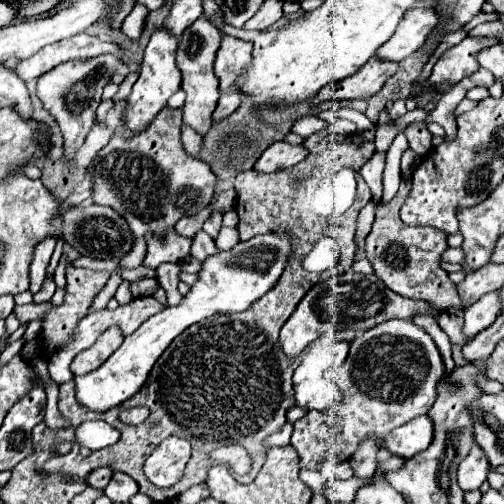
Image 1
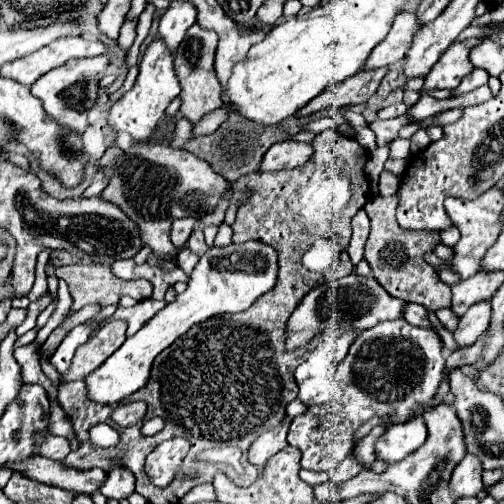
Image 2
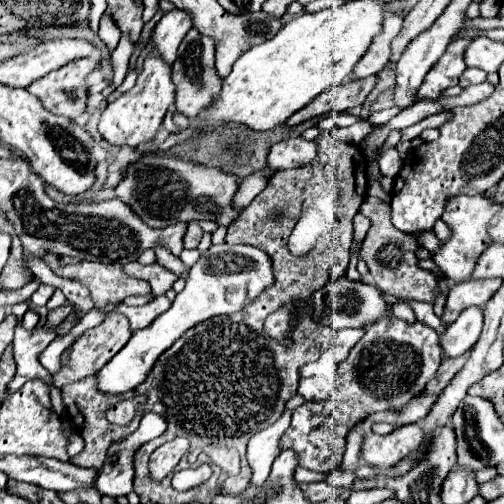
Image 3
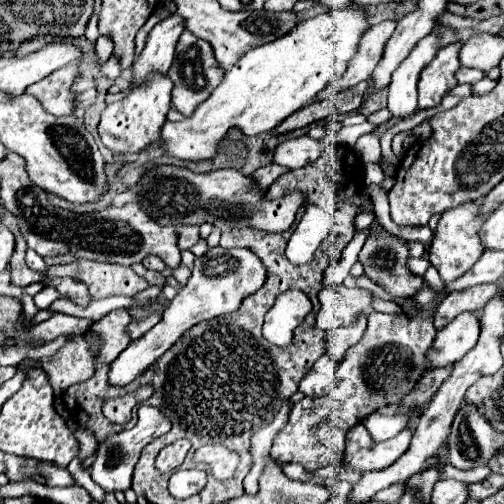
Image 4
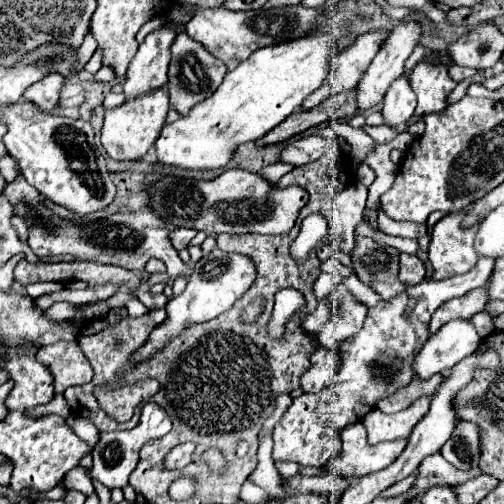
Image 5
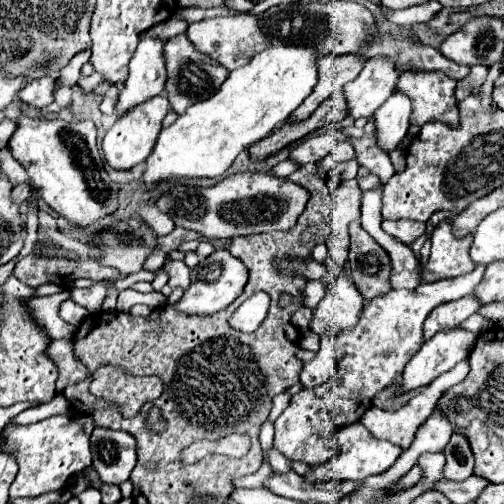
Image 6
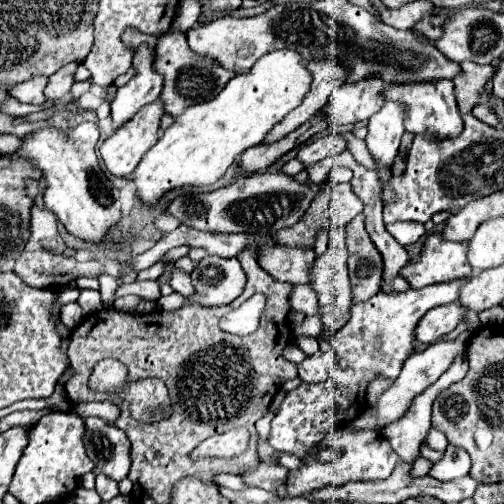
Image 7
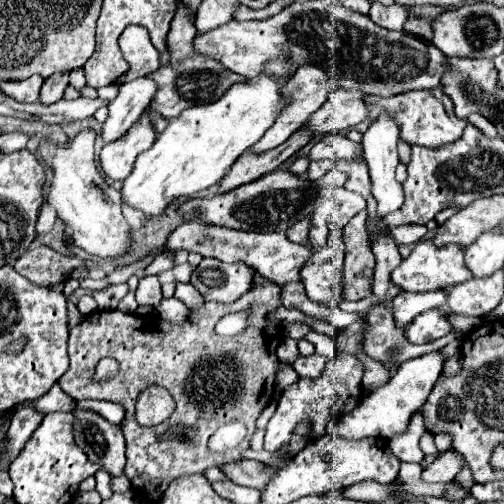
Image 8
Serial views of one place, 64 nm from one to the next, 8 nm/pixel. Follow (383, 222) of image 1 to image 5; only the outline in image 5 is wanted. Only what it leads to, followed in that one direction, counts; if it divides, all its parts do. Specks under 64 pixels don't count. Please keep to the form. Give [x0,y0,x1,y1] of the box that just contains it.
[352,240,406,300]

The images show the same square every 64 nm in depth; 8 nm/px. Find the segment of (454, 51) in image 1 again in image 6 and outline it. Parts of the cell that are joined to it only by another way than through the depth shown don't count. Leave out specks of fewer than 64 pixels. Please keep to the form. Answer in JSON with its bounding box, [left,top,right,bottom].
[396,70,456,126]

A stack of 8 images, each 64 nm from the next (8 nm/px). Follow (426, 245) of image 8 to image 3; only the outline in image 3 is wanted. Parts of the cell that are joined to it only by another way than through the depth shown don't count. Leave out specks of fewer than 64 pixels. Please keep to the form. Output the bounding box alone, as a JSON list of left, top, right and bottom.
[434,194,500,282]

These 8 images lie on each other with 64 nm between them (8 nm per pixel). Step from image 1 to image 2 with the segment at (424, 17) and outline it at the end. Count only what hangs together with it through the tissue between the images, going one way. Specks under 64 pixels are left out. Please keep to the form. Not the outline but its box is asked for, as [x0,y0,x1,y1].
[366,12,424,68]

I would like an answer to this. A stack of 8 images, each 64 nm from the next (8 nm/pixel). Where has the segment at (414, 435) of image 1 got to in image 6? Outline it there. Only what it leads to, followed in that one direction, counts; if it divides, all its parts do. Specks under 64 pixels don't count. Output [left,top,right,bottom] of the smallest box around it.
[306,422,402,482]

